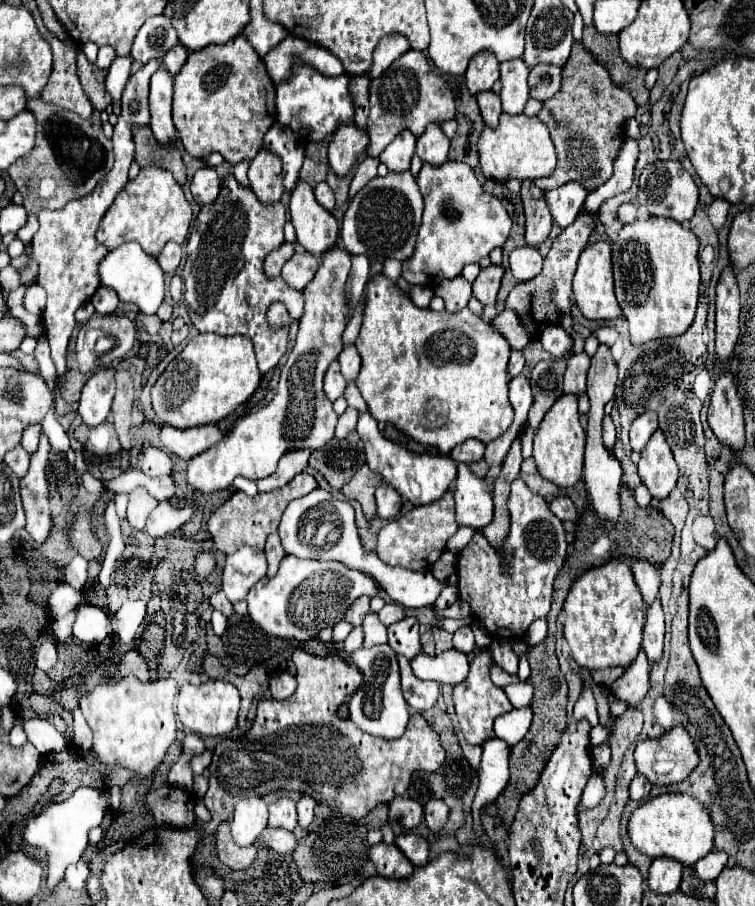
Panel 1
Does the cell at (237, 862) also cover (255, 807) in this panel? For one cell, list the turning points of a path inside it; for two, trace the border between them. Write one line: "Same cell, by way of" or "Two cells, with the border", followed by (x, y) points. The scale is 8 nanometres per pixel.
Two cells, with the border (229, 821), (231, 837), (237, 845), (240, 845), (241, 847), (250, 847), (252, 844), (254, 844)

